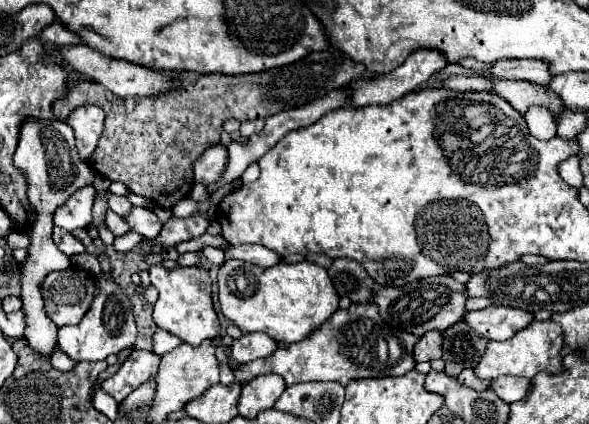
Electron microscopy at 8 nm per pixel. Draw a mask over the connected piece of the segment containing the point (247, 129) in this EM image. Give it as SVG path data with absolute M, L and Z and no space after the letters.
M256 119L256 121L246 121L246 123L242 123L240 133L242 133L244 137L250 137L250 135L254 135L254 133L260 133L262 129L264 129L264 119Z

